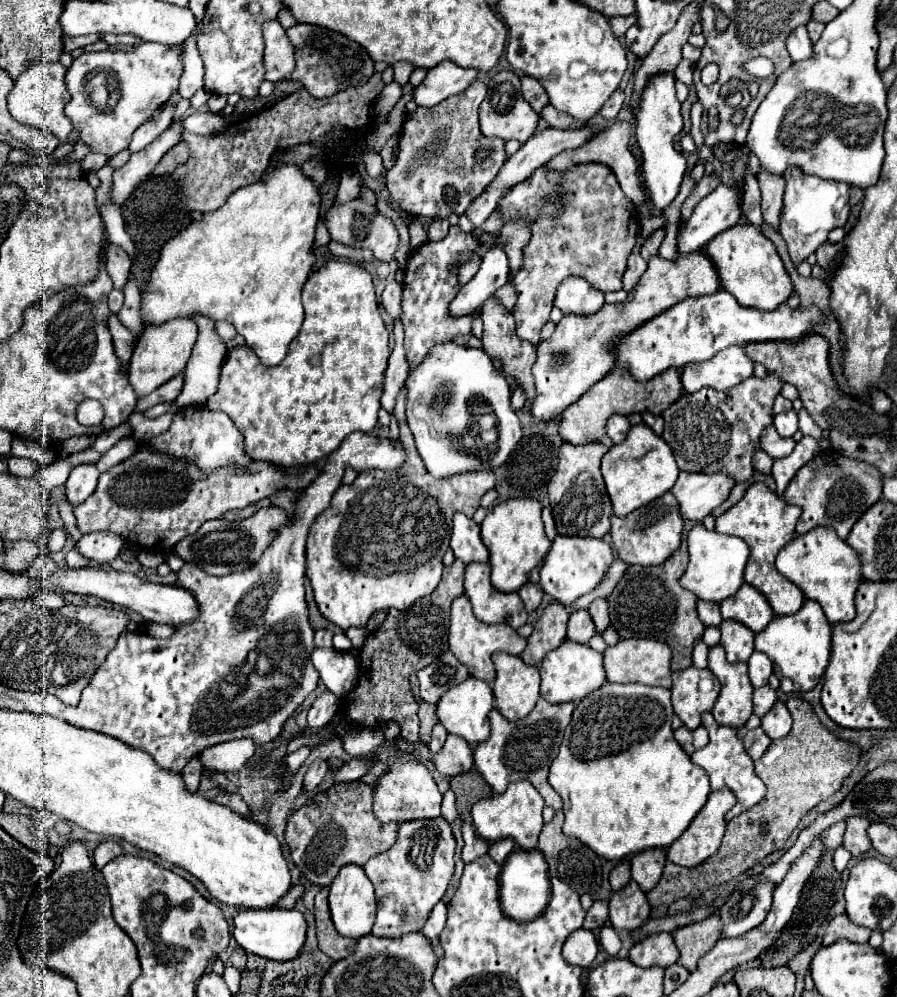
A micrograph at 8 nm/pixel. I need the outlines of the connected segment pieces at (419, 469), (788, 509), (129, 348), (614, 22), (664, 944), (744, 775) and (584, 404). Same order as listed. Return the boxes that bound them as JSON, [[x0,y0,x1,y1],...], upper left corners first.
[[306,440,496,632],[716,482,804,616],[108,314,136,372],[610,16,636,38],[628,934,678,968],[690,712,766,820],[560,366,680,444]]

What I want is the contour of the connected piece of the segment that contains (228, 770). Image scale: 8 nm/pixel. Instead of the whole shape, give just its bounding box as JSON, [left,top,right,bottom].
[200,738,256,774]

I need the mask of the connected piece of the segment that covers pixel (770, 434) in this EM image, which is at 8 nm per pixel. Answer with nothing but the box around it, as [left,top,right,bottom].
[760,426,796,460]

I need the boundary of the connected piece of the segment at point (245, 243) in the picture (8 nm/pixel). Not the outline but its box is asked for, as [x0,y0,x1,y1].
[142,166,318,364]

